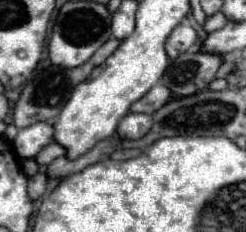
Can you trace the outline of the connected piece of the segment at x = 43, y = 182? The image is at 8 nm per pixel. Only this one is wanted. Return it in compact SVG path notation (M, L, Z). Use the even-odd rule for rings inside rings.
M37 173L35 177L31 177L31 181L29 181L29 197L39 199L47 191L47 183L49 183L49 177L45 173Z

